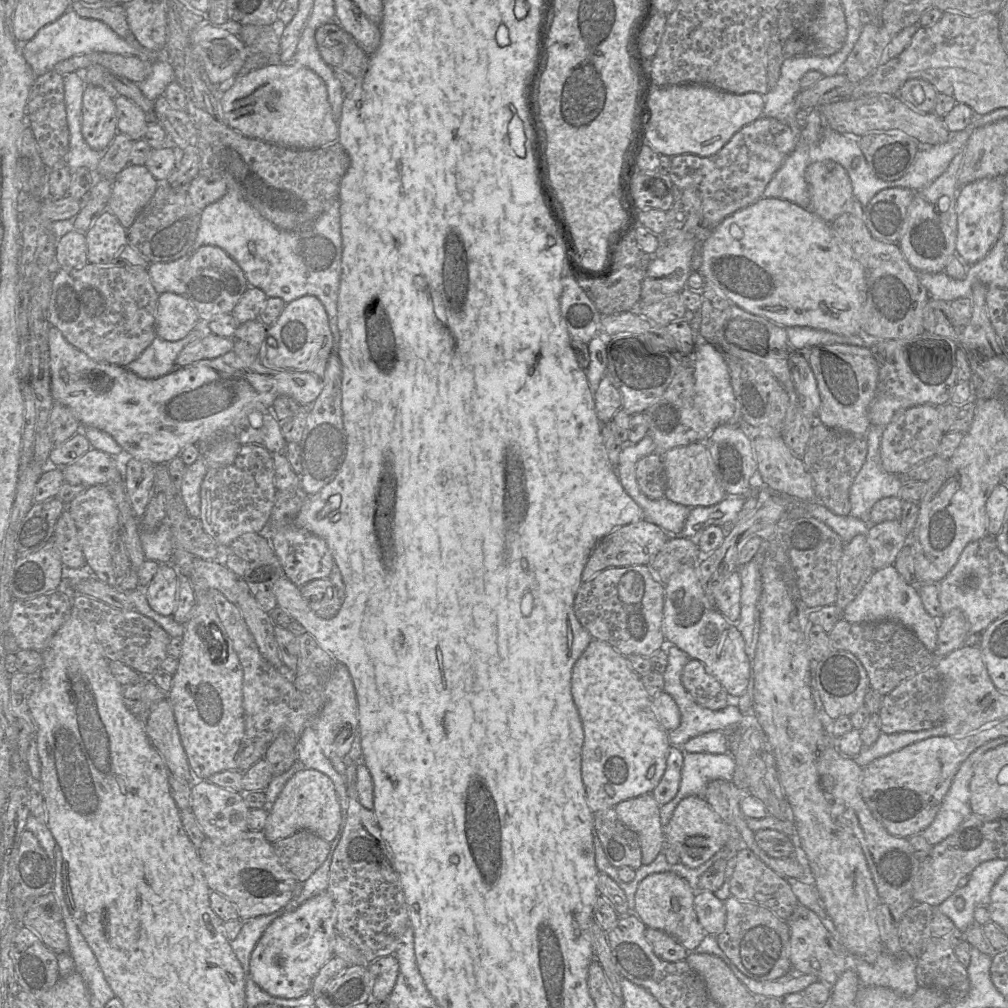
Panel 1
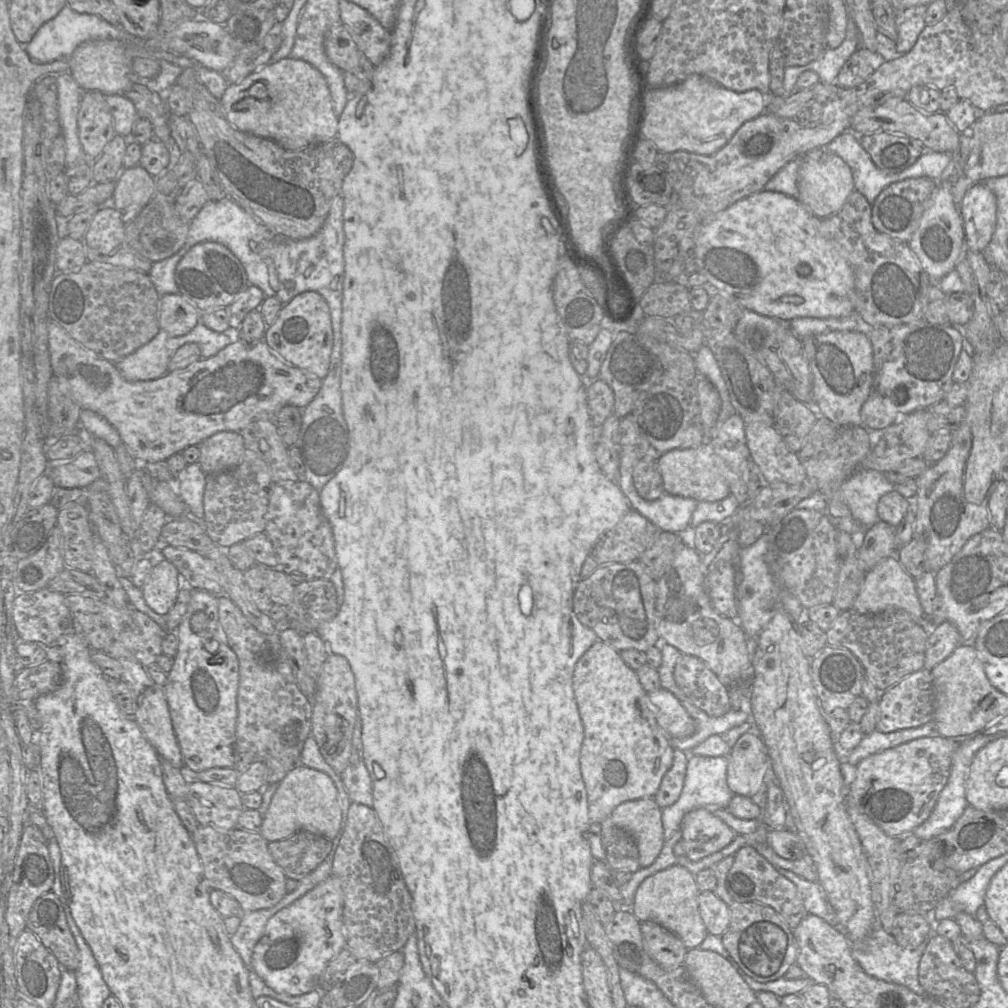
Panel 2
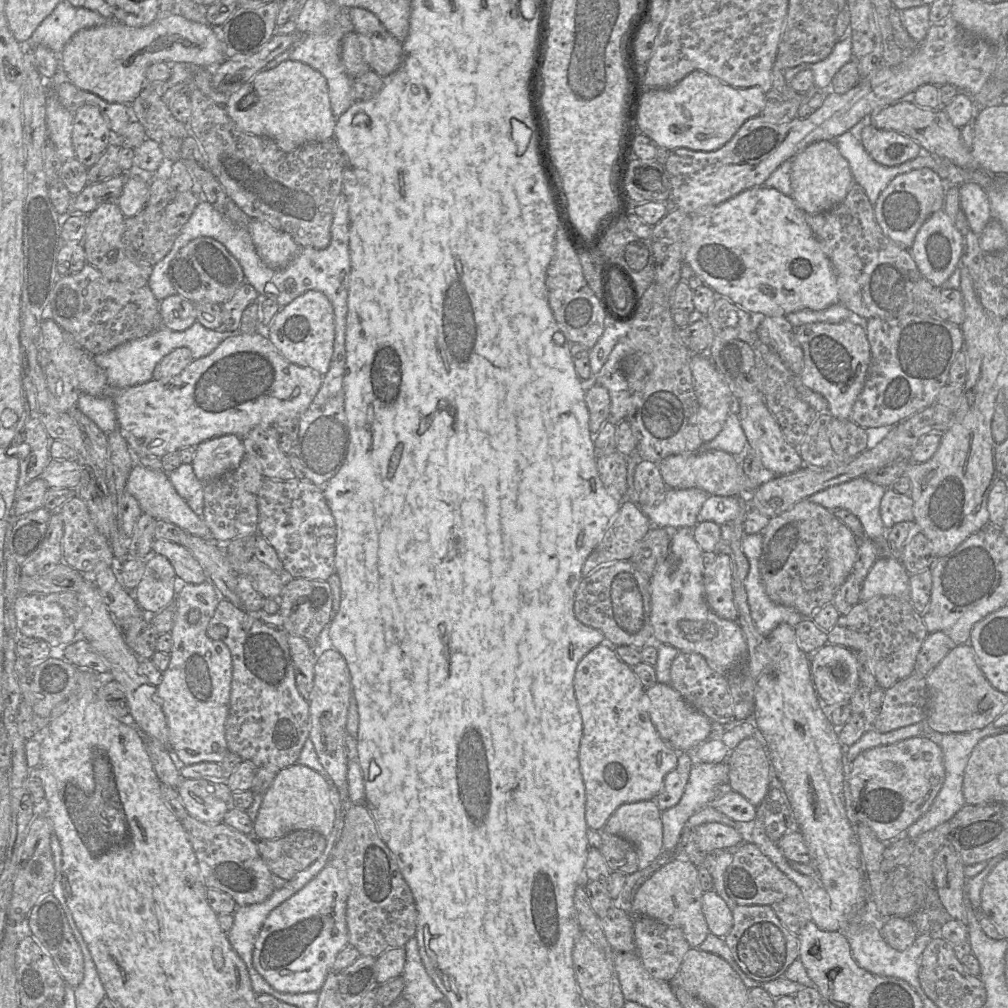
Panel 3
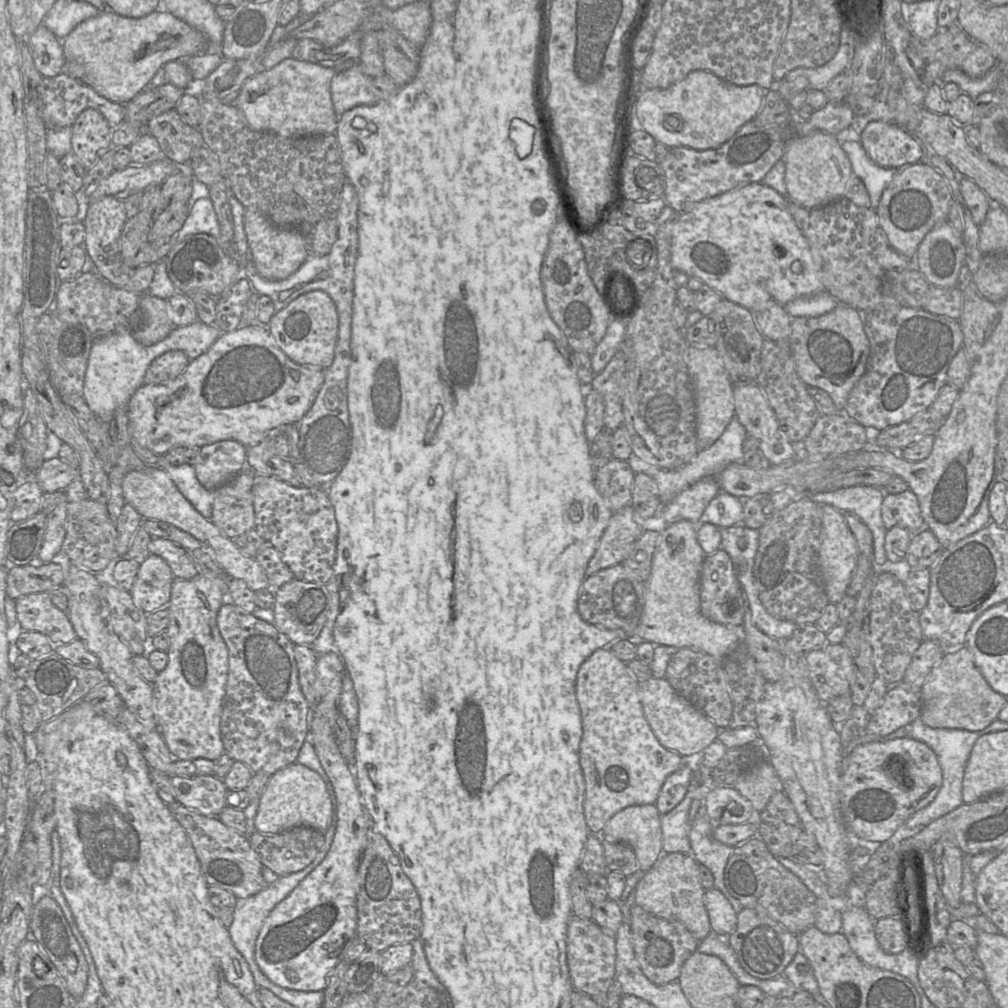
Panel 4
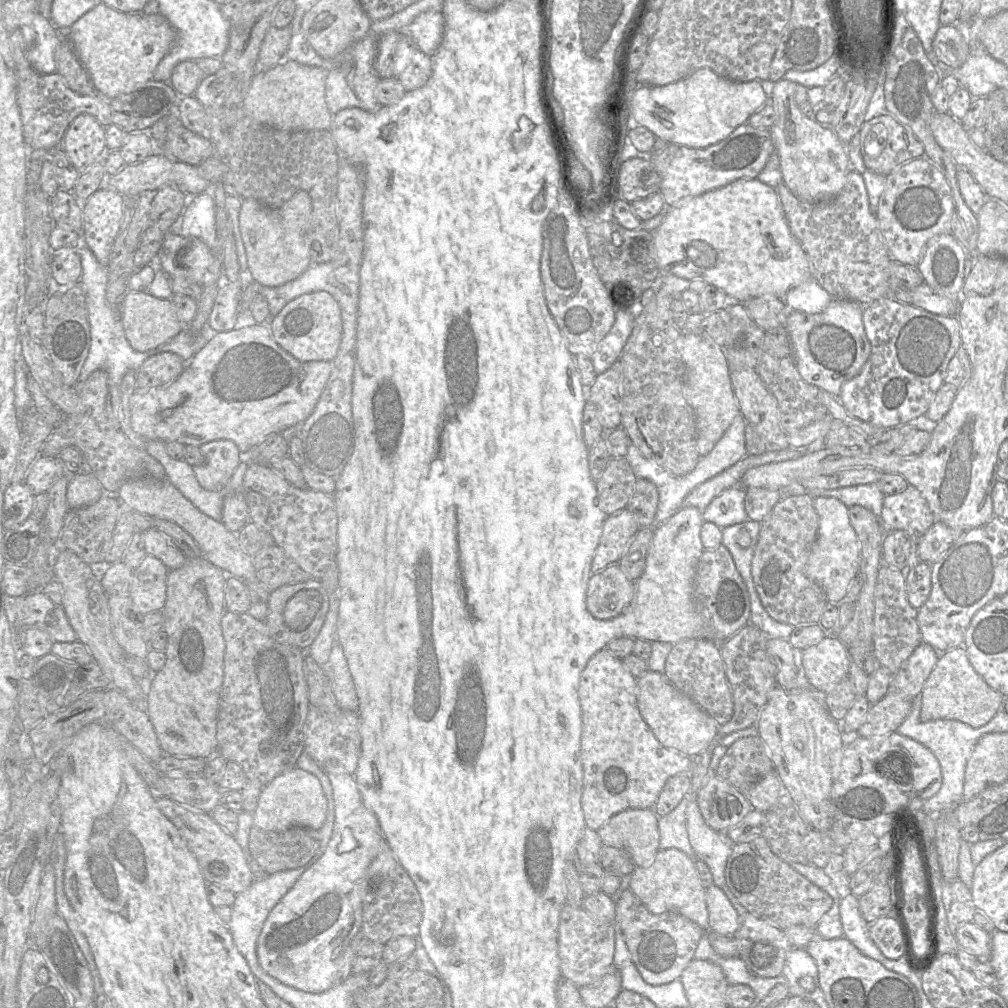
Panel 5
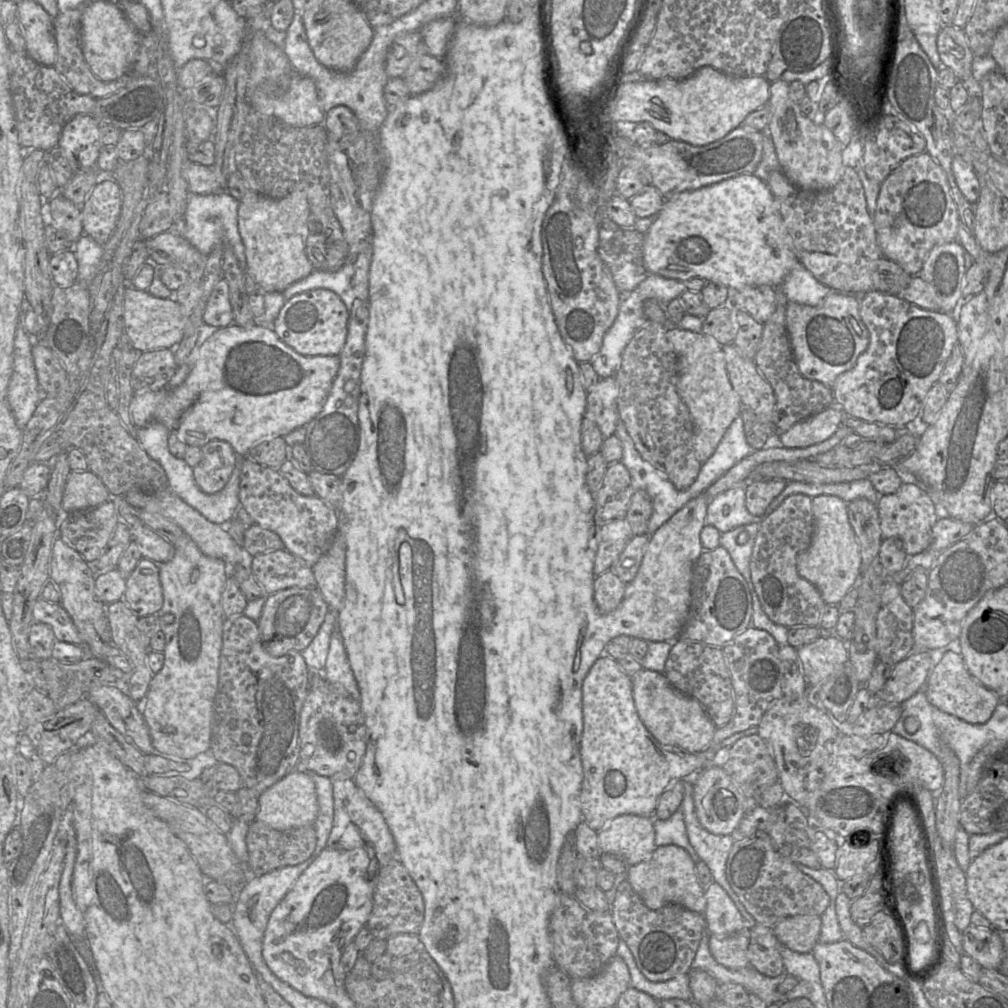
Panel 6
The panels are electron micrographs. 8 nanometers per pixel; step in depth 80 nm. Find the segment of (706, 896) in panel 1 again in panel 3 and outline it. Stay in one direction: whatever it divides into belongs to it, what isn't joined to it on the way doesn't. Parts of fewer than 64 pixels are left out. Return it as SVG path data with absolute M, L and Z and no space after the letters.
M714 889L704 891L702 910L709 932L724 938L733 926L733 913L724 899Z

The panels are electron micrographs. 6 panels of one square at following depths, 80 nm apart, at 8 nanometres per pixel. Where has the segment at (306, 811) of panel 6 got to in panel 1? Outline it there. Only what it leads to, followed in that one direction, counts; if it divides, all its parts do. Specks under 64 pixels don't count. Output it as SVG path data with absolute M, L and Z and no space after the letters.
M301 767L286 782L275 800L263 832L271 843L300 830L311 831L330 843L339 831L341 818L342 811L333 781L318 770Z

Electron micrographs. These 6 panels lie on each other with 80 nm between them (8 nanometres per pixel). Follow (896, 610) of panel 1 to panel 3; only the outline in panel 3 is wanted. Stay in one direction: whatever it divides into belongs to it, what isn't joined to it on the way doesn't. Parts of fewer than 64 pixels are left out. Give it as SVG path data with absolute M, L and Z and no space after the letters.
M880 556L862 583L860 601L884 596L910 600L910 574L900 560Z

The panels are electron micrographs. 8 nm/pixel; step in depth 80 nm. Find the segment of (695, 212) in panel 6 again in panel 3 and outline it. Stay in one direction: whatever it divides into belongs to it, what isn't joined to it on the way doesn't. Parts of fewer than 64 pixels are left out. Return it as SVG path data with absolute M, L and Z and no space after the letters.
M765 185L746 189L734 197L712 207L701 213L689 214L692 217L692 224L689 238L686 242L684 262L689 264L695 275L699 276L704 284L708 285L719 296L724 296L742 309L757 317L761 316L787 316L790 313L804 309L822 310L839 302L836 273L828 256L821 248L811 228L807 224L805 212L797 206L792 197L784 195L775 188Z

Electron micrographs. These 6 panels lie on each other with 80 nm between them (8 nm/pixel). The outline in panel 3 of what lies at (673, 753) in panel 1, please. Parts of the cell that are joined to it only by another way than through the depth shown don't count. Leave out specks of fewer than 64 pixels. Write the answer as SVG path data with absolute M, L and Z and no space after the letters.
M679 752L678 764L665 778L663 787L655 801L661 811L676 805L685 791L693 760L687 752Z

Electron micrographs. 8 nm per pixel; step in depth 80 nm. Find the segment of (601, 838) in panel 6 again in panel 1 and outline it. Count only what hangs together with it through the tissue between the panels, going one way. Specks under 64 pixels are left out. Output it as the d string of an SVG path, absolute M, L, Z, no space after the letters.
M653 794L622 801L614 809L619 819L638 834L642 847L642 863L651 864L666 845L660 805Z

